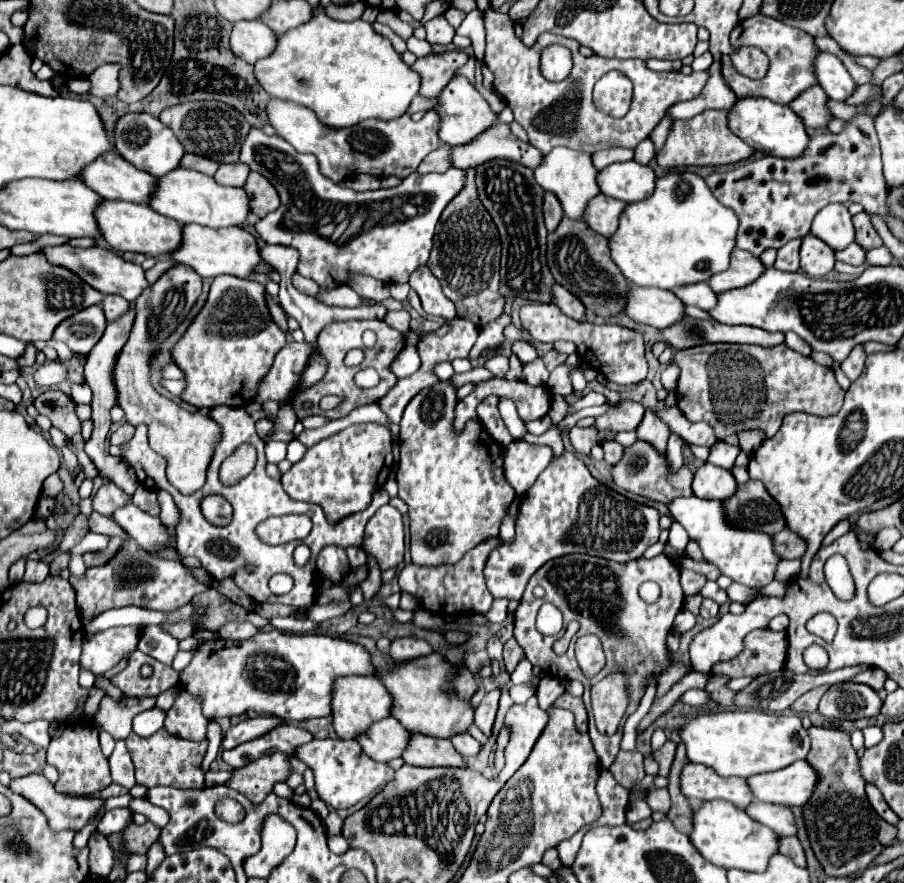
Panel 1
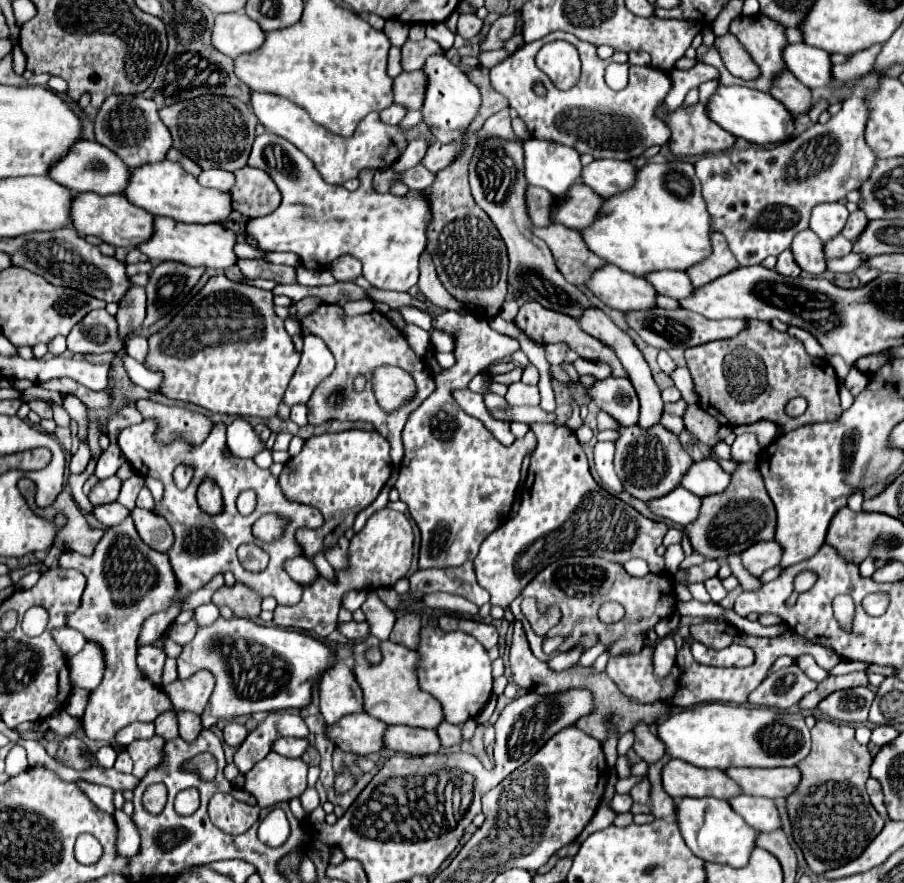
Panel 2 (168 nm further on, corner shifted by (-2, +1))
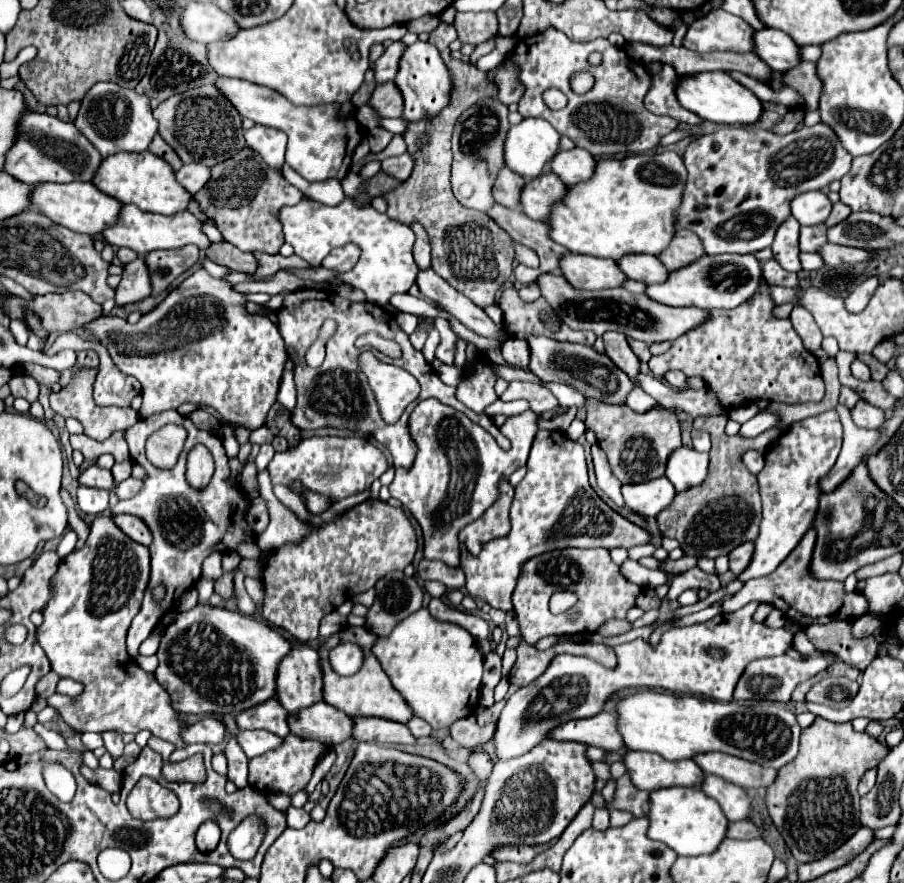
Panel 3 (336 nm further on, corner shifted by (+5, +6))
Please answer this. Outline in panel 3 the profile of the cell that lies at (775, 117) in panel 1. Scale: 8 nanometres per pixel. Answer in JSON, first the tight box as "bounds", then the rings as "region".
{"bounds":[675,72,761,126],"region":[[[699,72],[689,76],[677,76],[675,94],[683,108],[687,108],[703,120],[711,120],[717,124],[745,126],[753,124],[761,116],[761,102],[755,98],[755,94],[739,82],[735,82],[727,72]]]}

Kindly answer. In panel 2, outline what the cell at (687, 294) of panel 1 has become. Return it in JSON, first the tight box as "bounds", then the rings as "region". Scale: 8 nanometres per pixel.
{"bounds":[646,271,694,299],"region":[[[656,271],[646,275],[646,279],[656,287],[660,295],[668,295],[672,299],[684,299],[686,295],[692,295],[694,287],[686,273],[680,271]]]}

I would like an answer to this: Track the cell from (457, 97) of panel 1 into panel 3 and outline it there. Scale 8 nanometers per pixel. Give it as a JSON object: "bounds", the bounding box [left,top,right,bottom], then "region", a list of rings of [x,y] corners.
{"bounds":[393,40,451,120],"region":[[[417,40],[415,44],[405,48],[401,62],[399,62],[399,72],[393,82],[403,96],[403,102],[405,102],[403,118],[407,118],[407,120],[421,120],[425,116],[435,116],[449,104],[451,76],[449,76],[447,66],[443,64],[439,50],[429,42]]]}

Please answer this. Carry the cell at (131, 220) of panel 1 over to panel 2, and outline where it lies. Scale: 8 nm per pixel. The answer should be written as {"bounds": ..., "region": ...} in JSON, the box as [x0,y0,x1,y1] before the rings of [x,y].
{"bounds":[72,193,154,247],"region":[[[78,193],[72,203],[72,225],[80,235],[96,235],[114,247],[138,247],[152,239],[154,215],[130,203],[124,195],[92,195]]]}

